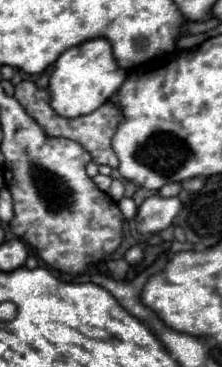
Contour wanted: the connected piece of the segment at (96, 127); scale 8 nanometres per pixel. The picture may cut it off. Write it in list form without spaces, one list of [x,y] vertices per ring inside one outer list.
[[[30,80],[20,82],[20,98],[18,98],[18,100],[20,100],[22,104],[26,104],[26,112],[30,112],[30,116],[40,124],[40,128],[46,132],[46,136],[50,136],[50,138],[68,138],[68,140],[74,140],[74,142],[78,142],[78,144],[92,156],[92,160],[94,160],[96,164],[108,164],[108,166],[112,166],[112,168],[118,166],[118,158],[116,158],[116,154],[114,154],[114,150],[112,150],[112,146],[110,146],[110,140],[112,140],[112,136],[114,136],[118,124],[122,122],[122,112],[120,112],[118,106],[106,102],[106,104],[102,104],[102,108],[94,110],[92,114],[80,116],[80,118],[76,118],[76,120],[68,120],[68,118],[58,116],[58,114],[50,108],[50,104],[46,102],[46,98],[48,98],[46,90],[38,90],[34,82],[30,82]]]

